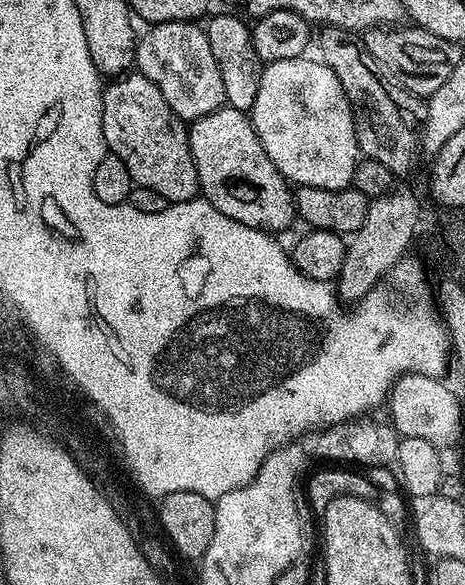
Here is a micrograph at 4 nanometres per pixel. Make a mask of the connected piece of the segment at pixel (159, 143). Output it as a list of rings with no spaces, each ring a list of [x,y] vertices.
[[[138,71],[112,80],[103,91],[103,130],[110,156],[129,167],[135,185],[165,195],[169,203],[194,201],[200,196],[199,176],[189,147],[189,129],[165,103],[157,83]]]

